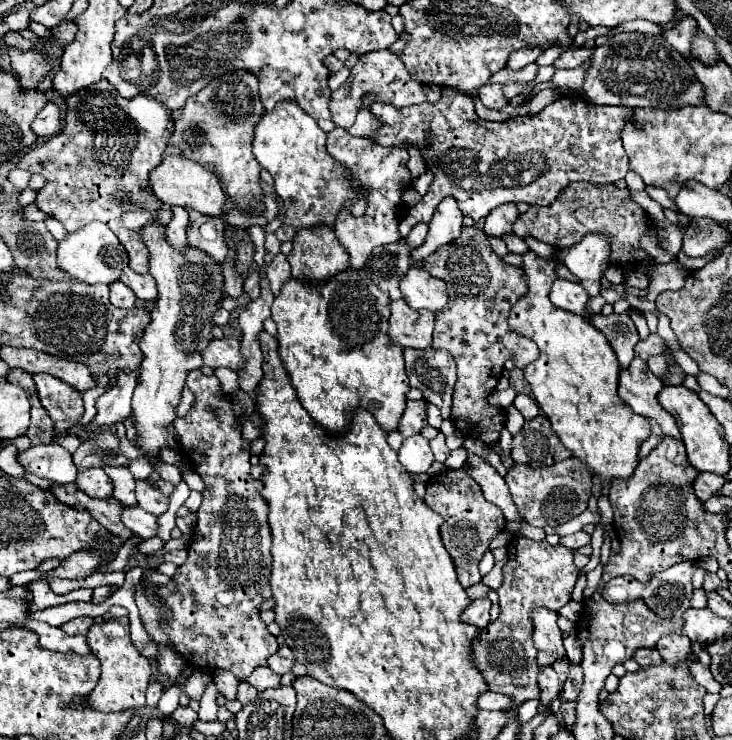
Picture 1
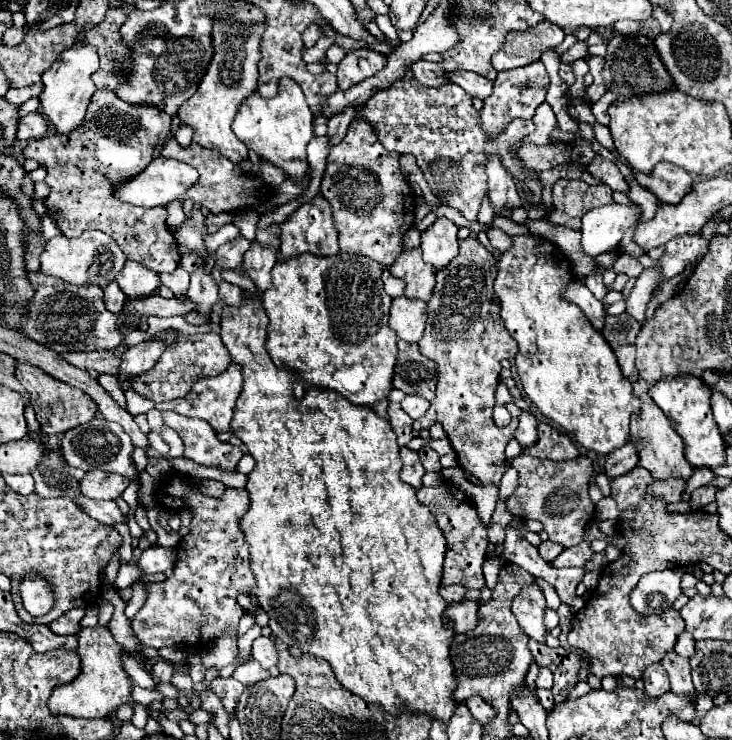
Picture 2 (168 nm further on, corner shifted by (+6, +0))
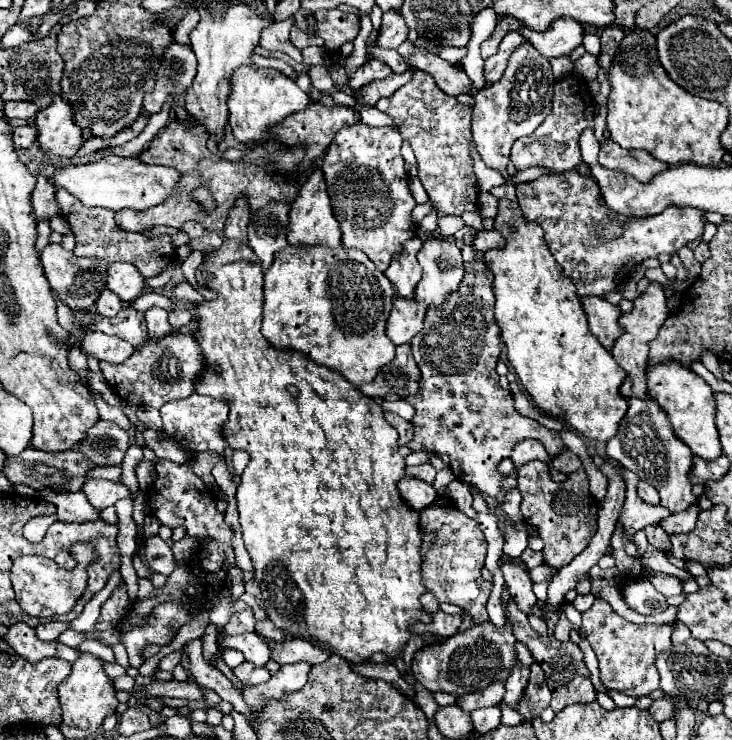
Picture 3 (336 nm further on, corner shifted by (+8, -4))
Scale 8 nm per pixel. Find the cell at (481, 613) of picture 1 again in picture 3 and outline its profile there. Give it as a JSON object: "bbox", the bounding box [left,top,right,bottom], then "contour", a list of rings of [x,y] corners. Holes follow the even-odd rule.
{"bbox":[412,612,462,638],"contour":[[[436,612],[436,614],[432,614],[432,624],[416,624],[416,628],[412,628],[412,632],[416,632],[416,634],[440,634],[440,636],[448,638],[448,636],[458,632],[460,624],[462,624],[460,614]]]}

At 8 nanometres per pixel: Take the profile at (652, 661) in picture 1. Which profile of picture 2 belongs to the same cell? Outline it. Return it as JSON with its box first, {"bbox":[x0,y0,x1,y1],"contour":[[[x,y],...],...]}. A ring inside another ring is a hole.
{"bbox":[642,664,670,698],"contour":[[[650,664],[650,668],[646,668],[646,672],[642,674],[642,680],[644,680],[644,690],[648,696],[656,698],[670,690],[668,674],[660,664]]]}

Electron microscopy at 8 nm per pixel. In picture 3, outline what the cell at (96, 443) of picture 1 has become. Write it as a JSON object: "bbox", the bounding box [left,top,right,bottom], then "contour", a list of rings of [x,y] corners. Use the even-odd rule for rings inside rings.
{"bbox":[76,420,128,466],"contour":[[[100,420],[88,430],[88,436],[78,444],[76,450],[86,454],[98,466],[116,466],[122,462],[128,450],[128,432],[118,424]]]}

